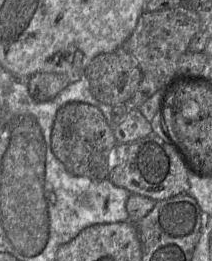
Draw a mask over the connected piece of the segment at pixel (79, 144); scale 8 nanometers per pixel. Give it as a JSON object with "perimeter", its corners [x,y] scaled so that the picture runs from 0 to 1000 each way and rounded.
{"perimeter":[[[330,391],[274,421],[241,506],[241,567],[340,670],[439,693],[514,686],[519,609],[547,552],[533,494],[458,410],[392,391]]]}

